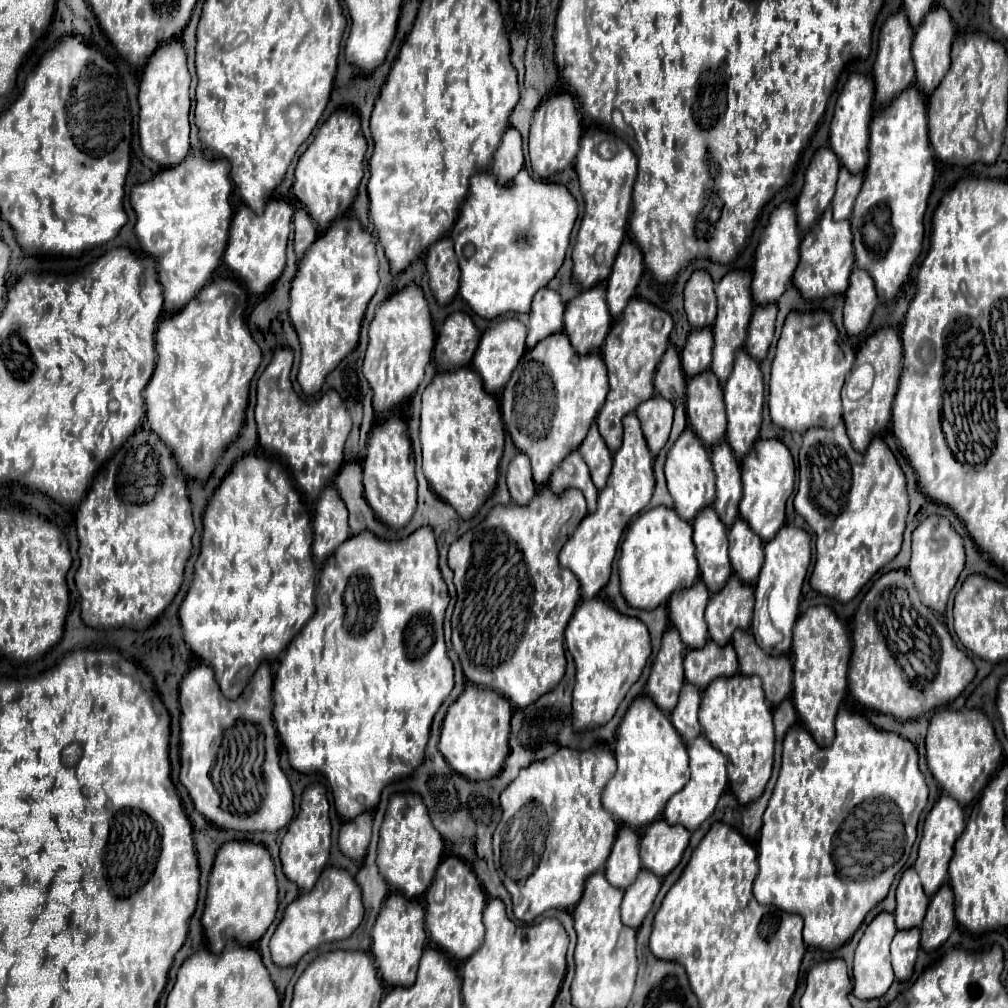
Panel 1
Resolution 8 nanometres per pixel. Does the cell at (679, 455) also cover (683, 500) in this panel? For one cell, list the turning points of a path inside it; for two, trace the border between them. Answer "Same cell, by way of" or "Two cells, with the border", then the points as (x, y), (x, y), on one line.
Same cell, by way of (683, 478)

